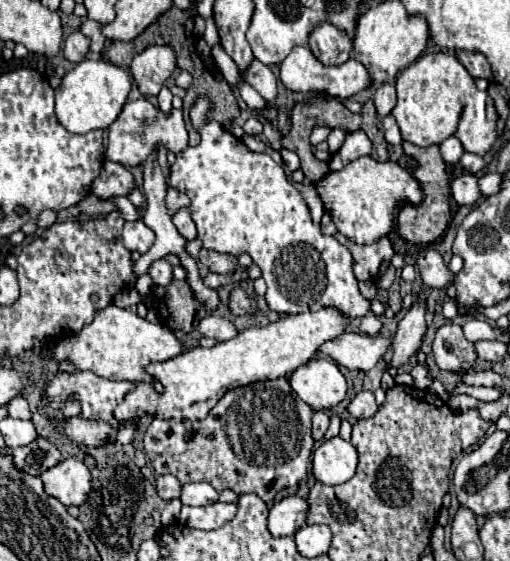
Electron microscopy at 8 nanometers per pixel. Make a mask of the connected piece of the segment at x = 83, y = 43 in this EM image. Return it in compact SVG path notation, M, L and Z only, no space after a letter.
M75 30L73 34L69 34L65 38L63 54L71 62L81 62L89 54L89 38L85 34L81 34L79 30Z

